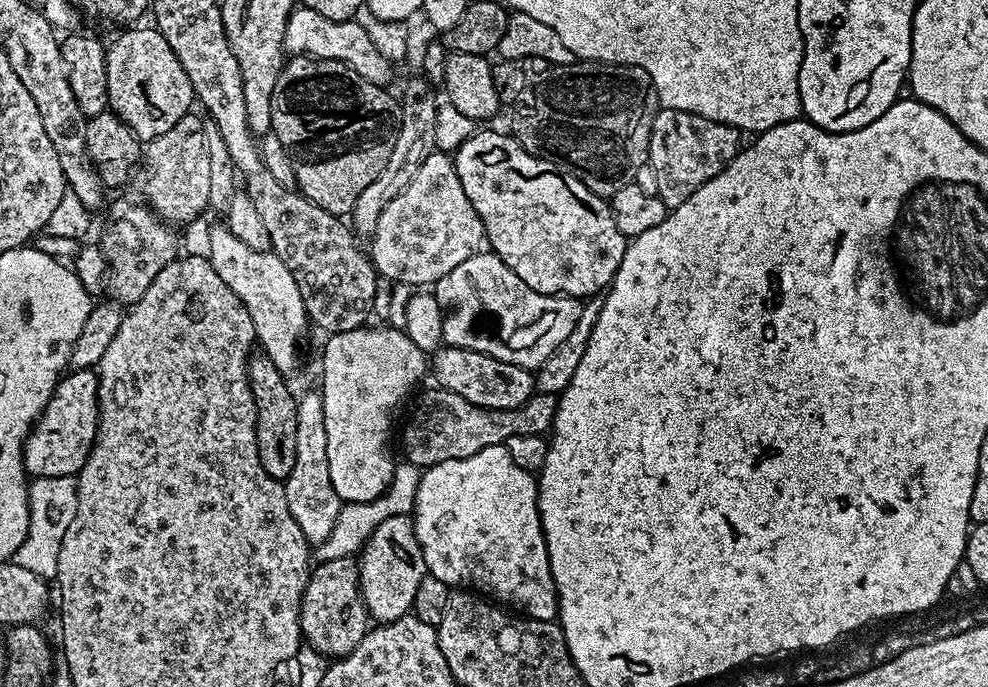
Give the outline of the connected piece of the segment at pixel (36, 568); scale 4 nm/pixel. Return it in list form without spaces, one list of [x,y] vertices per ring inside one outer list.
[[[76,476],[35,477],[28,484],[28,505],[30,522],[24,541],[16,550],[14,561],[48,582],[58,570],[58,550],[62,550],[62,538],[66,538],[66,529],[70,527],[70,522],[74,522],[74,514],[78,510]]]

